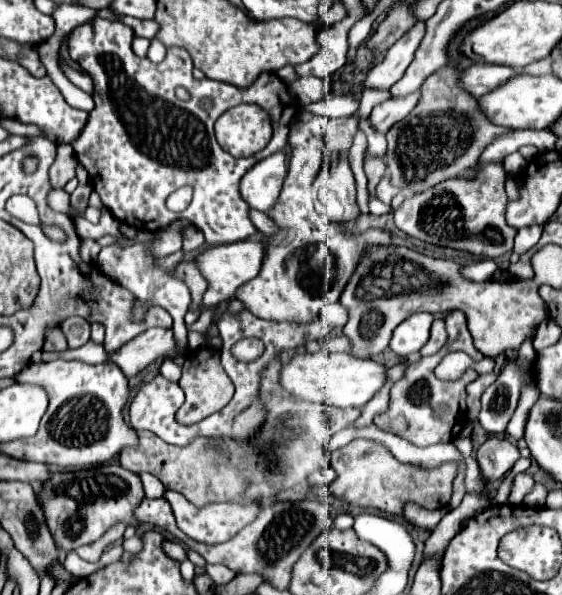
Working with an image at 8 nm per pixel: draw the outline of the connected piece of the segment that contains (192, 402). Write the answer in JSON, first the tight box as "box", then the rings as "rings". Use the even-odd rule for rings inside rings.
{"box":[176,349,234,425],"rings":[[[209,349],[191,351],[183,363],[183,375],[179,387],[185,391],[185,403],[176,413],[177,421],[183,425],[191,425],[205,419],[207,415],[219,411],[227,405],[234,393],[234,386],[223,367],[219,367],[219,353]]]}

